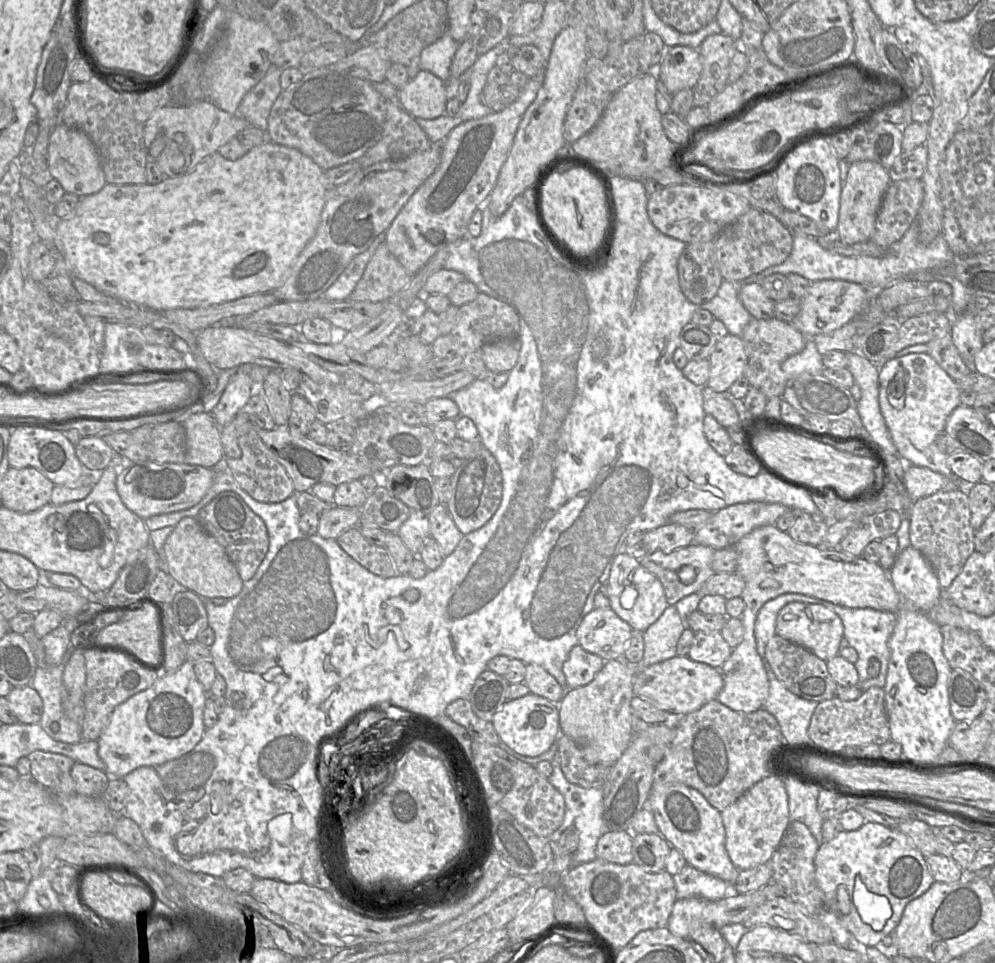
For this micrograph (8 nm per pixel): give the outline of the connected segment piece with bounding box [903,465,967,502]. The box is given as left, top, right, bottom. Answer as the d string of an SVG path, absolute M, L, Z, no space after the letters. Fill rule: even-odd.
M907 465L903 483L913 502L940 491L959 489L966 491L967 484L961 479L948 477L923 466Z

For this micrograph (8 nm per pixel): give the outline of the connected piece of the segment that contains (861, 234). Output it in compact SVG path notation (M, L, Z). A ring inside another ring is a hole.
M858 161L849 165L847 178L841 187L838 224L835 229L844 244L870 239L883 196L890 184L889 170L875 161Z

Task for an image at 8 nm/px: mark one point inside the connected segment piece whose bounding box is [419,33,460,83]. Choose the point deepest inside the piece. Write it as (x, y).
(436, 58)

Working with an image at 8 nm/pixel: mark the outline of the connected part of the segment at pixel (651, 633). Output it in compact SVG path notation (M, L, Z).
M701 592L693 593L665 609L643 632L644 655L635 666L646 667L677 656L677 642L687 627L688 616L698 609L701 598Z

